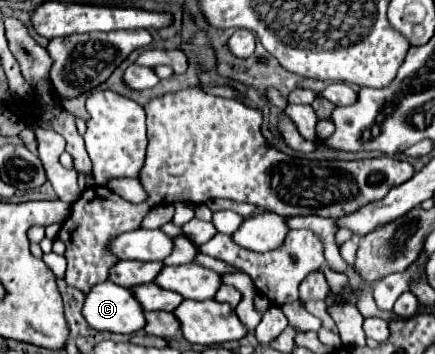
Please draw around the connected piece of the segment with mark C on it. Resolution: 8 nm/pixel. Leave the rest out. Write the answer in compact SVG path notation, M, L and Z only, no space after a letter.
M111 281L97 283L85 297L83 305L83 317L95 331L111 331L111 333L137 333L143 329L143 309L141 305L131 297L131 291L125 287L119 287Z

